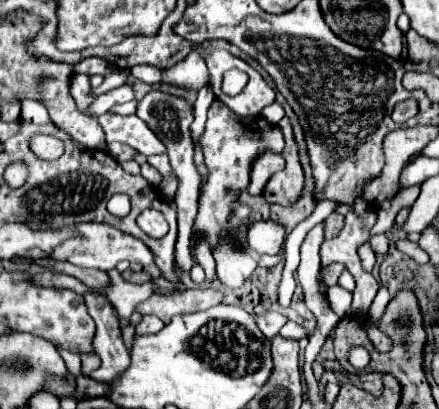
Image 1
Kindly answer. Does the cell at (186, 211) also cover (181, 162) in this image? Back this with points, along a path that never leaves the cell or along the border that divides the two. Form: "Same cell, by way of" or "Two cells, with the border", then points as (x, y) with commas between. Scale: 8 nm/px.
Same cell, by way of (188, 187)

